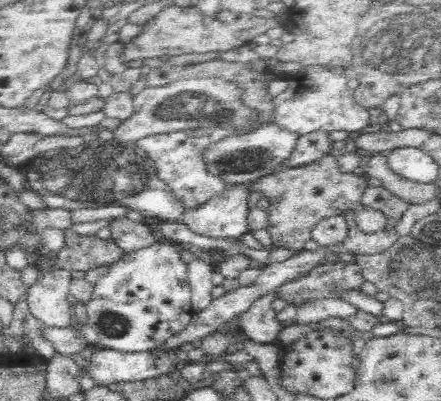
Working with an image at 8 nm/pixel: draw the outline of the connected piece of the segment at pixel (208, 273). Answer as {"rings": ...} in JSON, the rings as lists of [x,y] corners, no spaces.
{"rings":[[[194,258],[187,264],[189,284],[191,287],[192,305],[195,312],[206,309],[214,297],[212,296],[214,268],[200,258]]]}

